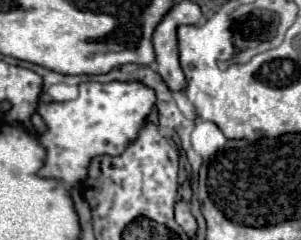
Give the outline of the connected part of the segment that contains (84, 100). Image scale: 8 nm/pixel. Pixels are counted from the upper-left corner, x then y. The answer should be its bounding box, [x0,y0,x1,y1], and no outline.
[38,82,156,188]

